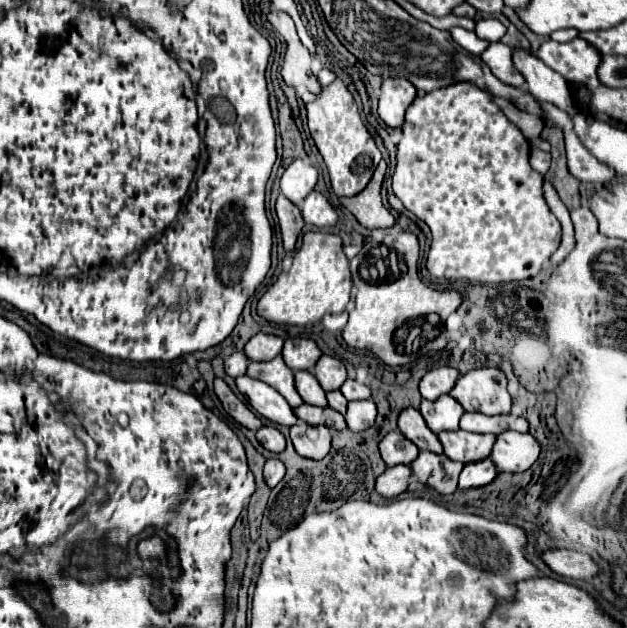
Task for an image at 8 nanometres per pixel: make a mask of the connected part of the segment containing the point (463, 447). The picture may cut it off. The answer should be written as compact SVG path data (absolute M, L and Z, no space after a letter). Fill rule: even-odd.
M443 431L437 435L445 455L451 461L459 461L463 465L473 461L483 461L491 455L495 445L495 435L479 435L467 431Z

